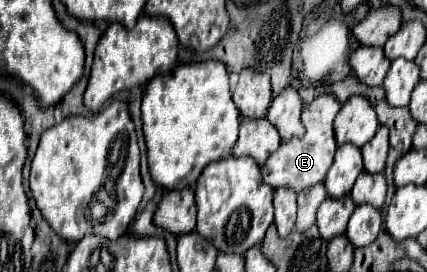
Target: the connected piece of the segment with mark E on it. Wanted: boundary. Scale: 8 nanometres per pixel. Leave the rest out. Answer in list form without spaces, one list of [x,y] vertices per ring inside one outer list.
[[[320,94],[314,98],[308,106],[302,110],[302,126],[304,136],[294,136],[288,142],[282,142],[280,148],[270,154],[270,158],[262,166],[262,178],[268,186],[288,186],[294,192],[300,192],[304,188],[310,188],[324,180],[328,166],[332,164],[334,152],[336,152],[336,136],[334,136],[334,118],[340,110],[340,102],[334,98],[334,94]]]

